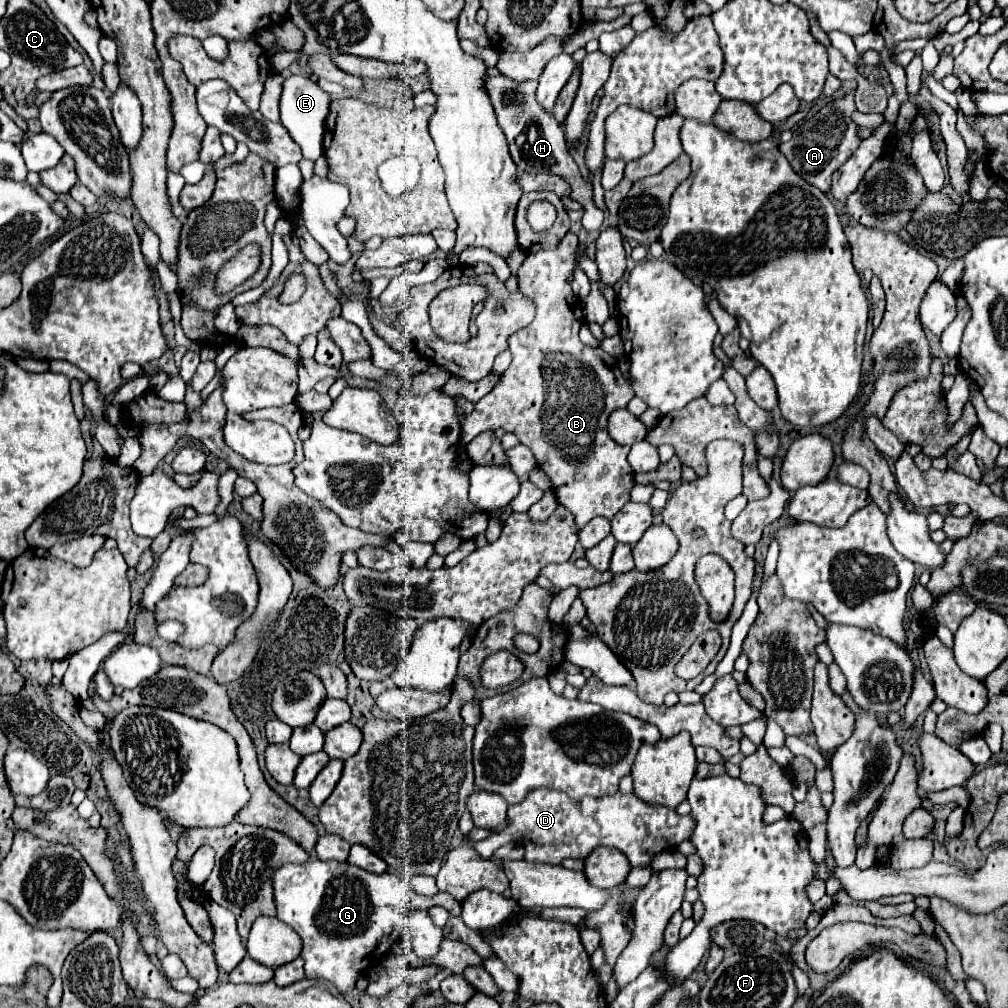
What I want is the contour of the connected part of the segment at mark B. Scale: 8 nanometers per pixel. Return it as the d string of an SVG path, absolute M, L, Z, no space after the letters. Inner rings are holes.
M567 233L563 243L557 249L531 253L521 265L519 289L529 299L535 301L537 317L529 327L509 337L513 363L503 373L501 383L491 393L487 393L481 401L477 401L473 413L465 417L461 425L459 443L467 445L471 443L471 439L475 439L483 431L505 429L505 431L515 433L519 441L533 451L539 467L551 479L553 491L559 503L565 505L575 515L575 523L581 529L597 515L613 519L613 515L629 501L629 491L633 487L633 471L627 463L629 447L617 445L609 437L607 417L611 415L613 409L627 407L627 403L635 397L635 393L633 391L629 393L631 387L621 375L615 357L607 355L609 361L605 363L603 351L597 351L597 353L591 353L591 365L585 357L585 345L579 339L579 329L583 325L582 304L571 291L571 277L575 269L575 255L573 255L575 249L577 249L577 237L573 233Z

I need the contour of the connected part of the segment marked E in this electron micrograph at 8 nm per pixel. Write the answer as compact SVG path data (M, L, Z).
M291 75L283 81L281 95L281 123L293 137L293 141L301 147L303 157L317 161L323 153L323 133L325 133L325 117L329 113L331 97L313 81L303 75Z

